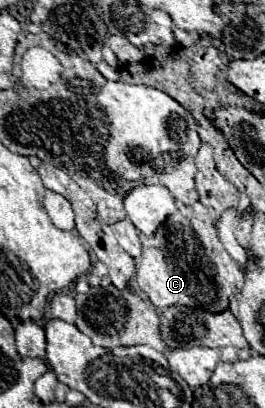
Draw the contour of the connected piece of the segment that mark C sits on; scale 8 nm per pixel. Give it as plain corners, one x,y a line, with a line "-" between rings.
199,203
189,205
185,211
175,211
165,219
155,235
139,235
139,239
143,243
143,255
137,261
135,279
157,309
185,305
209,313
221,313
227,311
229,299
241,291
245,275
237,261
233,261
225,251
209,213

